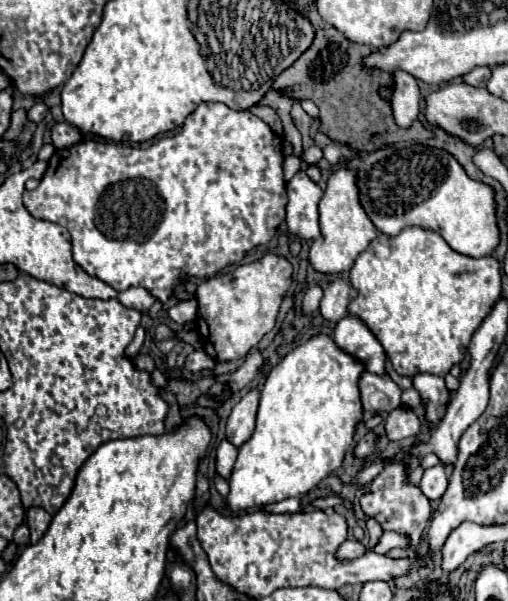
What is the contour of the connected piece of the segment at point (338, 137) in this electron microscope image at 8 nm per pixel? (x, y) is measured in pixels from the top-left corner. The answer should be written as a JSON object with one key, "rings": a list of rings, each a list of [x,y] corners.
{"rings":[[[334,27],[318,29],[312,47],[292,67],[276,77],[272,89],[282,91],[296,101],[312,99],[320,109],[320,131],[332,141],[346,143],[358,151],[372,153],[376,149],[382,149],[384,145],[392,145],[398,141],[432,137],[432,131],[426,129],[420,121],[416,121],[408,131],[400,129],[394,123],[390,103],[378,95],[380,85],[394,87],[394,77],[380,71],[378,81],[368,71],[364,71],[364,67],[360,65],[360,57],[368,55],[370,51],[374,49],[346,39]]]}

